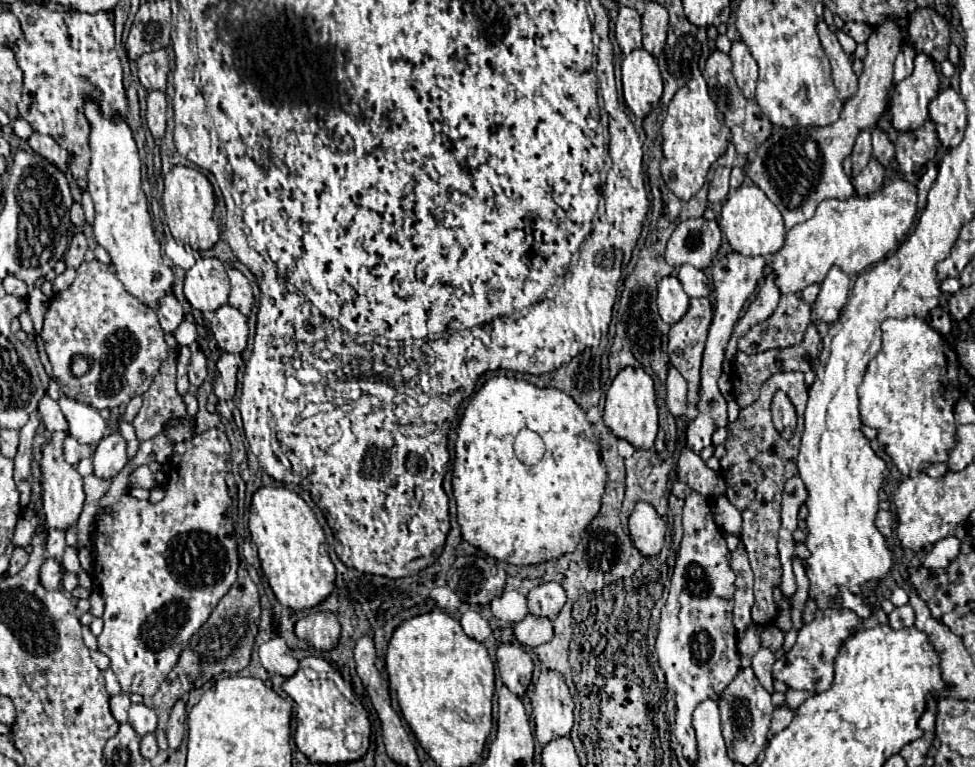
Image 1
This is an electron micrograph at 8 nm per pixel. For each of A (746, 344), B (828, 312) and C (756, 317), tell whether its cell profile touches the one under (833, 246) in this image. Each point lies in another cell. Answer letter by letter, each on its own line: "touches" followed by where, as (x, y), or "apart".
A: touches (790, 292)
B: touches (838, 268)
C: touches (774, 282)

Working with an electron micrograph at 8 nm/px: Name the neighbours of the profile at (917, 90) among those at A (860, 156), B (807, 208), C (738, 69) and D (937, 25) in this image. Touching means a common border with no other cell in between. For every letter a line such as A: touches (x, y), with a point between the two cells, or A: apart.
A: apart
B: touches (888, 96)
C: apart
D: touches (929, 57)

